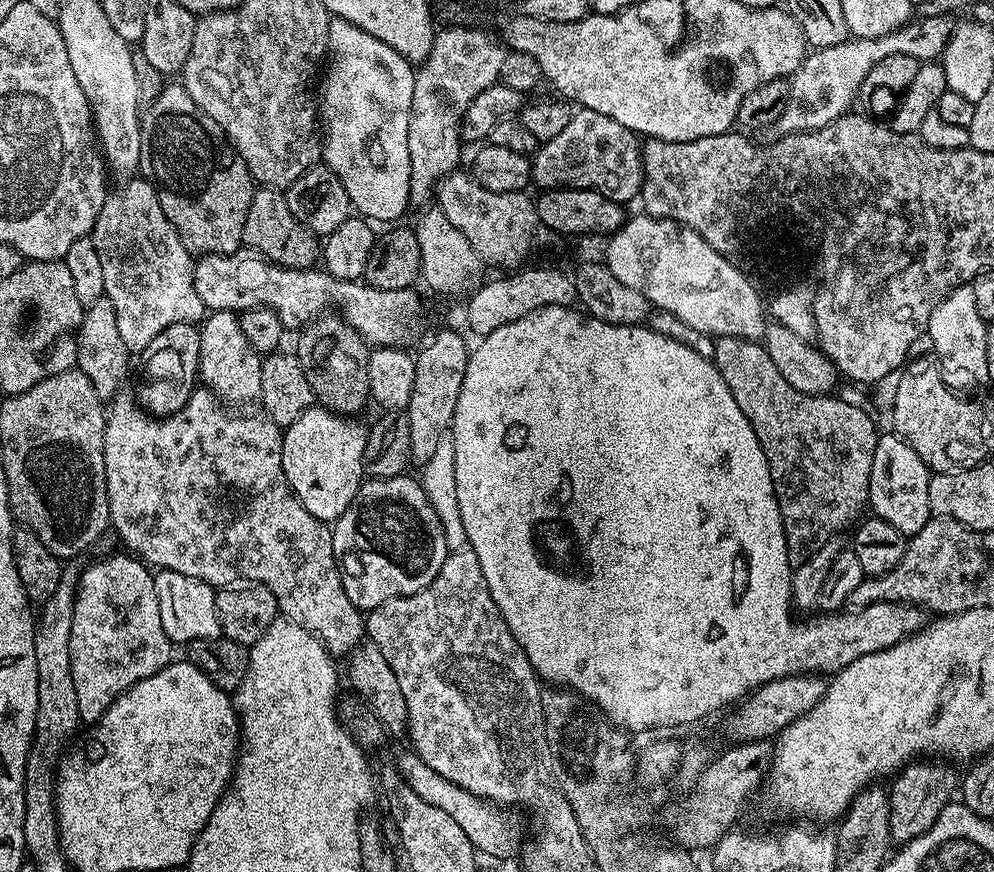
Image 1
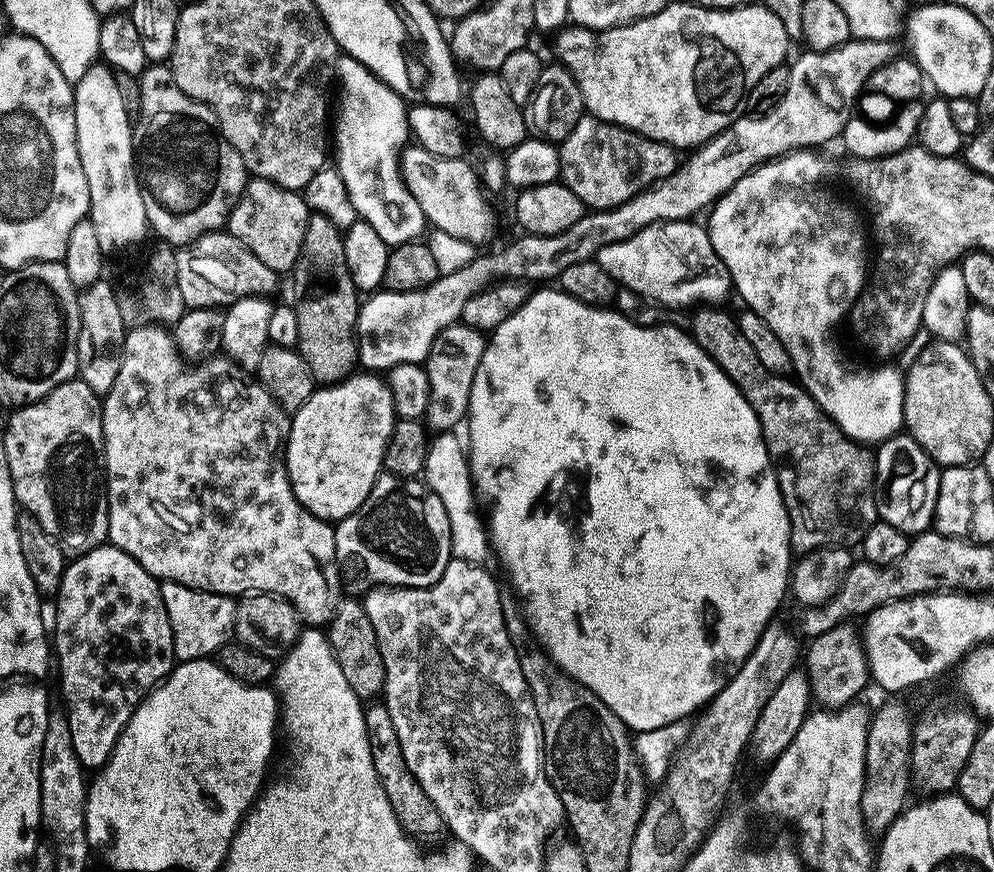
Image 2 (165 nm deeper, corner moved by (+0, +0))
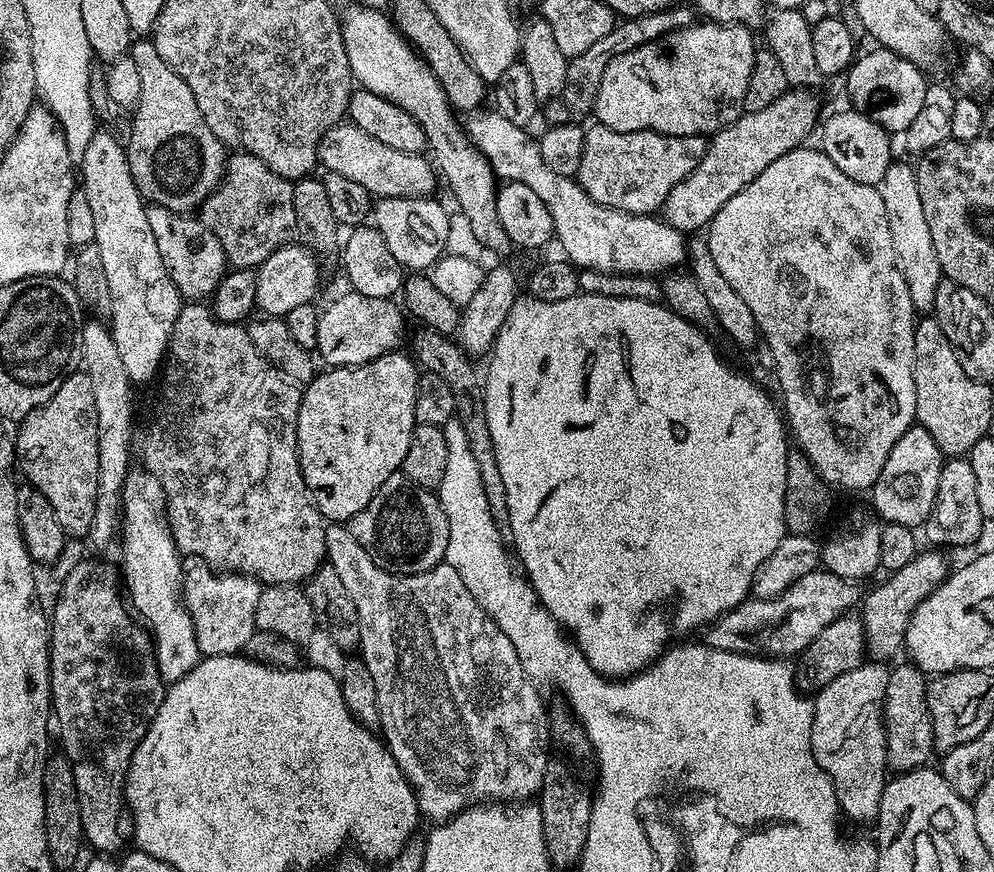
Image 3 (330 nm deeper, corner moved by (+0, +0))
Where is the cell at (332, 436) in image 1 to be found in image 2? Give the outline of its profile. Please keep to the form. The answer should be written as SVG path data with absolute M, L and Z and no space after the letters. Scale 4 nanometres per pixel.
M360 370L335 384L317 387L310 394L306 406L291 413L288 439L283 451L284 464L298 502L302 502L302 506L320 520L339 522L354 514L354 510L366 502L374 482L382 474L386 446L398 417L387 379L380 377L379 380L376 376L379 375Z

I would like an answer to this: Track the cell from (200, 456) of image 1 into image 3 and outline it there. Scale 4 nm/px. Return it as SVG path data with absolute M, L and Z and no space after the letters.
M188 302L181 307L174 322L172 337L168 343L166 359L162 365L164 389L156 400L156 413L152 421L138 436L138 456L144 459L143 471L153 473L160 480L164 491L168 528L178 549L185 557L197 556L221 572L239 572L242 576L255 576L261 585L295 584L303 585L315 574L326 560L326 521L316 509L310 490L300 469L298 446L298 410L300 409L301 389L289 382L267 358L250 342L250 334L243 323L227 324L217 320L211 307L204 302Z

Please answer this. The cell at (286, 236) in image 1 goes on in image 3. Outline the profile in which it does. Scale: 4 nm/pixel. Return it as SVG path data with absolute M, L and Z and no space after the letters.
M233 151L227 157L224 178L216 191L206 197L198 209L198 218L218 238L229 265L237 268L259 268L274 250L283 248L296 231L293 181L282 178L254 154Z

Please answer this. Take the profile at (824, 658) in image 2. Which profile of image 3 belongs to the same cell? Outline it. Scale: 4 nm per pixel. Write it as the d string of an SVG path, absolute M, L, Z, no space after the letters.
M932 550L936 552L921 551L915 558L914 562L910 562L910 566L902 566L902 570L891 573L881 582L877 588L867 589L866 595L862 600L862 607L859 609L858 615L864 621L864 647L867 655L873 661L887 661L887 656L892 656L896 651L904 648L904 635L908 629L908 623L914 610L928 597L939 584L943 584L950 575L950 567L944 561L945 553L940 550Z

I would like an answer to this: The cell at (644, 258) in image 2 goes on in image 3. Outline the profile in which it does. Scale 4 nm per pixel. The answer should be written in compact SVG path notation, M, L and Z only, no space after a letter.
M477 110L467 117L468 137L490 162L501 181L522 182L522 186L530 186L530 190L546 202L546 210L550 210L550 218L554 222L555 243L560 243L561 250L565 252L561 253L568 263L580 270L589 268L595 272L625 272L643 276L667 274L685 263L688 254L685 233L671 228L655 215L635 216L594 202L590 194L582 190L579 180L557 174L546 166L537 137L532 137L528 128L514 126L514 122L502 118L502 114L495 110L484 111Z

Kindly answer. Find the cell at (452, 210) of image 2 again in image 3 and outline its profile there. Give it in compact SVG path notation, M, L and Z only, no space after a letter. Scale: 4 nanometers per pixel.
M341 122L326 130L326 134L320 140L320 150L318 160L321 165L325 164L325 169L334 174L340 174L342 178L351 178L353 182L358 182L373 196L373 198L428 198L433 195L438 181L438 172L431 159L420 154L406 154L402 150L393 150L391 146L385 146L383 142L378 142L378 138L370 138L364 130L358 130L350 122Z

